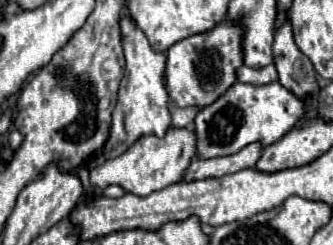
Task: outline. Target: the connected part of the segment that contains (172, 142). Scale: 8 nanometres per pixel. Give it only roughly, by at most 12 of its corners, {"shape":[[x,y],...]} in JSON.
{"shape":[[194,129],[140,137],[90,169],[98,189],[150,195],[182,181]]}

